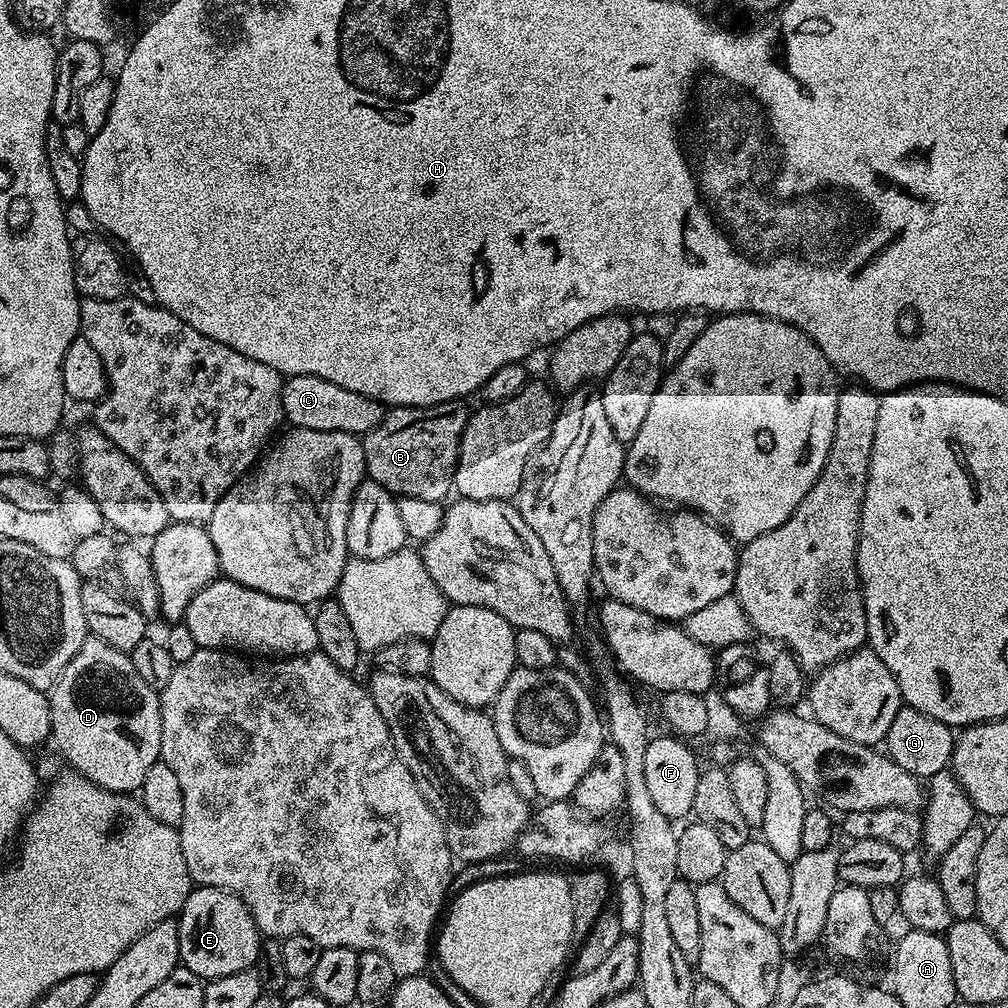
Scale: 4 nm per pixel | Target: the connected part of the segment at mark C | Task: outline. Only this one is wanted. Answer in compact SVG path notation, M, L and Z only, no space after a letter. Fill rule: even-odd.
M290 376L284 380L282 410L284 420L290 422L292 428L367 434L370 429L380 425L386 408L368 396L354 394L354 390L346 390L346 386L334 386L334 382L326 382L326 378Z

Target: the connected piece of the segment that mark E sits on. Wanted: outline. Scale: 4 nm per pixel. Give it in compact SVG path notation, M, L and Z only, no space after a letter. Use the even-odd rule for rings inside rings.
M193 887L178 913L178 923L180 926L180 964L189 968L194 974L198 974L205 982L226 978L226 974L249 971L260 959L262 933L256 929L256 923L248 907L225 888Z

